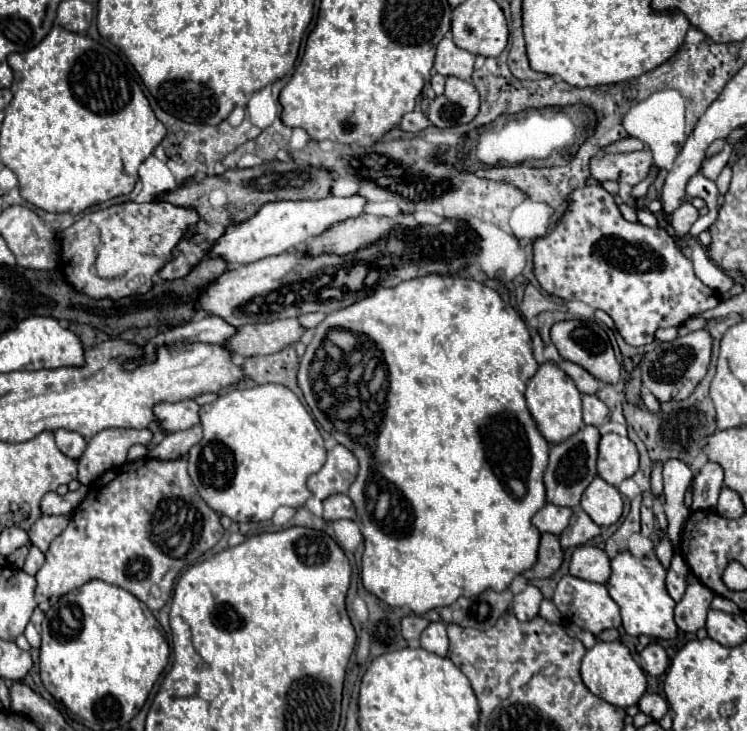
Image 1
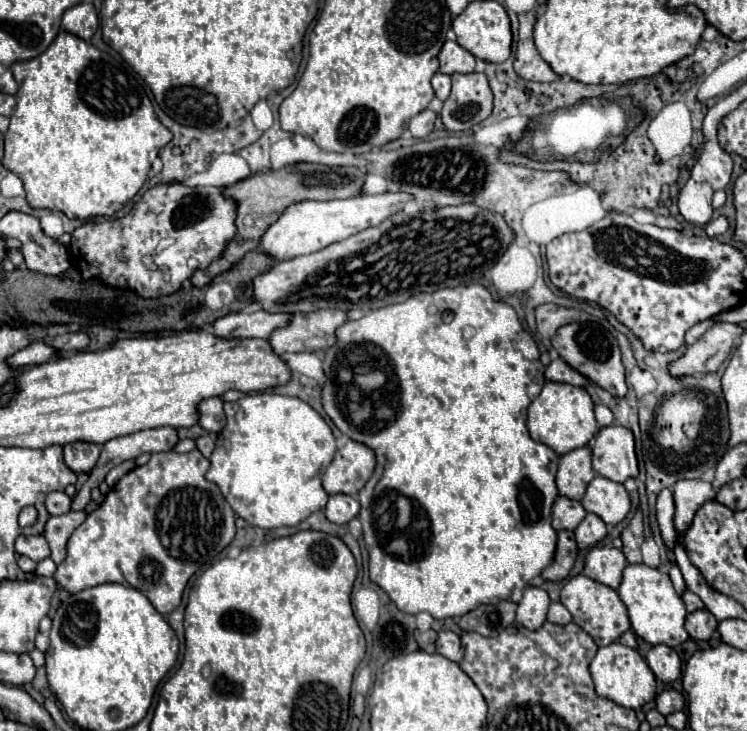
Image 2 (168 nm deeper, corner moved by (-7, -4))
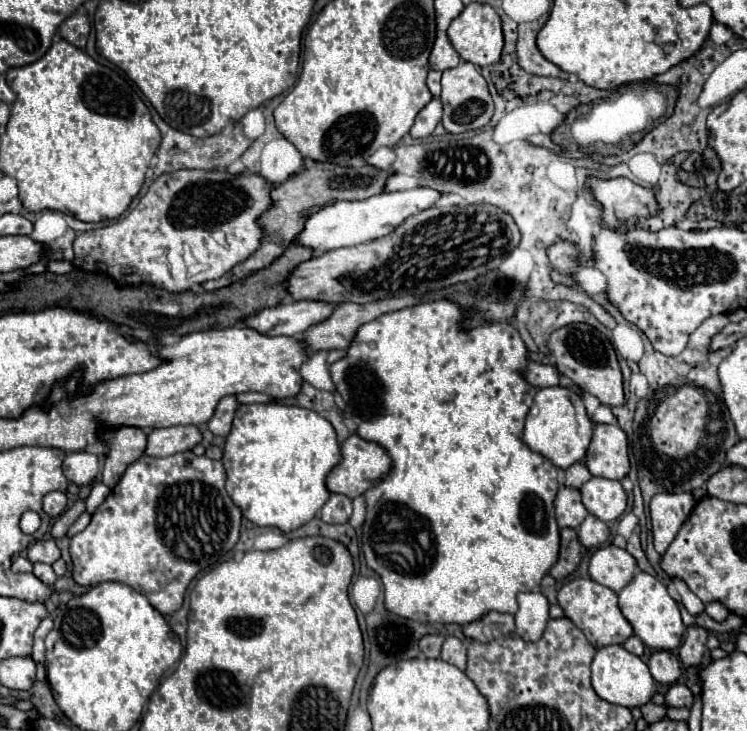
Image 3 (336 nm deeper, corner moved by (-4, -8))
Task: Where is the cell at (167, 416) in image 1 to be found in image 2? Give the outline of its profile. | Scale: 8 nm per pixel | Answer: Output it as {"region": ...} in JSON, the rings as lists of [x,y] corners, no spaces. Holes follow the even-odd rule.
{"region":[[[212,397],[200,403],[200,421],[198,425],[204,427],[210,433],[220,433],[224,427],[224,399],[222,397]]]}

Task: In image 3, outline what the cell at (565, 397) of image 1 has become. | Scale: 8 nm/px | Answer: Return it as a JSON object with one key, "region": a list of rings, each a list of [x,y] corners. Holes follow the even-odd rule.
{"region":[[[545,387],[539,389],[533,399],[524,425],[523,442],[533,451],[547,457],[555,467],[567,469],[569,465],[585,459],[587,447],[591,443],[591,431],[593,423],[587,417],[583,399],[575,391],[565,387]]]}

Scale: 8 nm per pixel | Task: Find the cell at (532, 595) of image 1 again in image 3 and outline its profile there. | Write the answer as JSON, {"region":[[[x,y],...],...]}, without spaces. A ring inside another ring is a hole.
{"region":[[[519,593],[517,601],[519,601],[519,611],[515,613],[515,633],[525,641],[537,641],[543,635],[545,625],[549,621],[549,601],[545,599],[543,593]]]}

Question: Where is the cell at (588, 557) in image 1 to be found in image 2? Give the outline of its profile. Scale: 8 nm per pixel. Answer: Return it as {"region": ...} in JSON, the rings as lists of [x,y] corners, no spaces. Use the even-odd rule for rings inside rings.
{"region":[[[594,547],[586,555],[584,575],[602,583],[602,585],[618,589],[626,563],[628,561],[620,549],[616,549],[616,547]]]}

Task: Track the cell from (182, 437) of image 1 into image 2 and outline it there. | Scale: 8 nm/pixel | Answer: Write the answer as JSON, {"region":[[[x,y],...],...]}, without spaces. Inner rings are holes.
{"region":[[[204,435],[204,437],[196,439],[196,445],[198,445],[198,449],[200,449],[200,453],[202,453],[204,457],[210,457],[210,455],[212,455],[212,451],[214,451],[214,441],[216,441],[214,435]]]}

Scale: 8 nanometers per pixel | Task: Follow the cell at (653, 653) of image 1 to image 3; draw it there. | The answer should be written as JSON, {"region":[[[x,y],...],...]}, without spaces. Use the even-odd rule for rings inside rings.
{"region":[[[655,651],[647,665],[657,683],[671,685],[681,677],[681,663],[671,651]]]}

